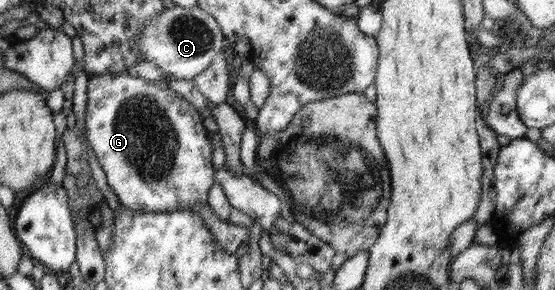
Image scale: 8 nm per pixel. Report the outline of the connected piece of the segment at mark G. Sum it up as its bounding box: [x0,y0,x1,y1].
[85,73,216,215]

